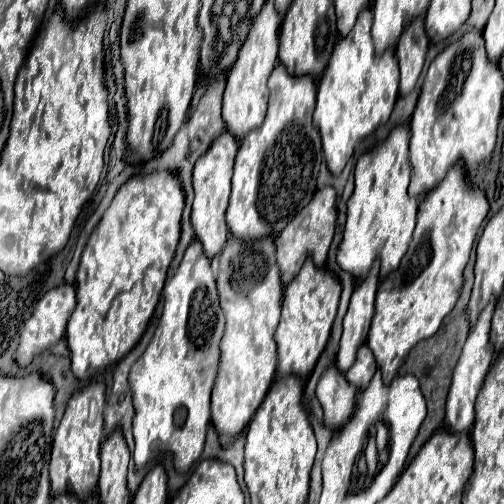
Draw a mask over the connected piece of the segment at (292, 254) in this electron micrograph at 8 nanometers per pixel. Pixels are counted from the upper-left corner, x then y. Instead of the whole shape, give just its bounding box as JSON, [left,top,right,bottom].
[275,186,337,286]

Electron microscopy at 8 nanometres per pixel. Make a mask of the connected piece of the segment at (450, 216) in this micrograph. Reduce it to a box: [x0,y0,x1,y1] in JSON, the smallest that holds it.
[367,164,489,386]

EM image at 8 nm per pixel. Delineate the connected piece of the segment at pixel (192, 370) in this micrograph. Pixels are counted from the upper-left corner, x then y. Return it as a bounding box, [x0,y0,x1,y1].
[129,240,225,472]

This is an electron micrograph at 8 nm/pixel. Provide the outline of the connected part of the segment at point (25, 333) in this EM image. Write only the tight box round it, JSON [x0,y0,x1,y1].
[15,284,77,366]

